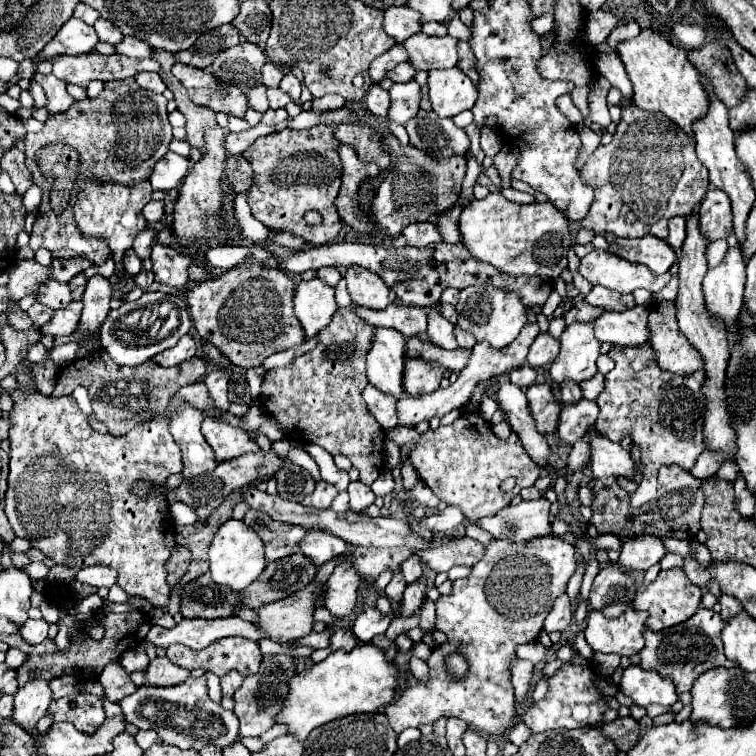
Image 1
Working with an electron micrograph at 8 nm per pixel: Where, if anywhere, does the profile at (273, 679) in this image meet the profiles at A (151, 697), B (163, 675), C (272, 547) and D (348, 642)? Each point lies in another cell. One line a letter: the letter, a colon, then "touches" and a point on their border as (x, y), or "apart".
A: touches (238, 721)
B: apart
C: apart
D: apart

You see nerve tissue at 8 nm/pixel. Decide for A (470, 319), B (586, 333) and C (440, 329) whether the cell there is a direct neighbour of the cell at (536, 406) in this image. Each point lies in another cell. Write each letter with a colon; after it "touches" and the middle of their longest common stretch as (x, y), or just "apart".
A: apart
B: touches (551, 384)
C: apart

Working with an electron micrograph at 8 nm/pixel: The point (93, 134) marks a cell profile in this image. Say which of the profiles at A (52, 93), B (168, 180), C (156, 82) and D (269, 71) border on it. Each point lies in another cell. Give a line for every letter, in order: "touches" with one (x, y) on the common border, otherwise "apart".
A: touches (62, 111)
B: touches (155, 164)
C: touches (146, 90)
D: apart

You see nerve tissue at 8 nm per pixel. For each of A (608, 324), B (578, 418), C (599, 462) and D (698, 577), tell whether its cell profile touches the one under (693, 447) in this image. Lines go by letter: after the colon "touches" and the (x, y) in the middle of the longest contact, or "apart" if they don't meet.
A: touches (630, 346)
B: touches (598, 412)
C: touches (605, 435)
D: apart

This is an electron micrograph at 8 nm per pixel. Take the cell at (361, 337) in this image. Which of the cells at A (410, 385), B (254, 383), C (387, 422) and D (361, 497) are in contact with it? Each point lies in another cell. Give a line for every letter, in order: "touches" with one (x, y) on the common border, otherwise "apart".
A: apart
B: touches (260, 385)
C: touches (369, 409)
D: touches (364, 483)

